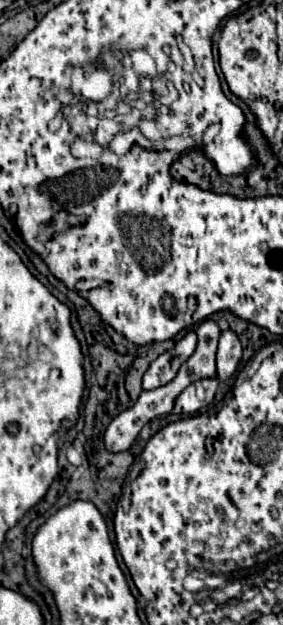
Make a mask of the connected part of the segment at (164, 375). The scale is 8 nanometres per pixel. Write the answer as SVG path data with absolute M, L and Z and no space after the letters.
M188 331L170 351L162 353L148 367L148 371L144 373L142 387L146 391L150 391L150 389L158 389L158 387L170 383L176 377L180 365L194 353L194 349L196 349L196 333L194 331Z

